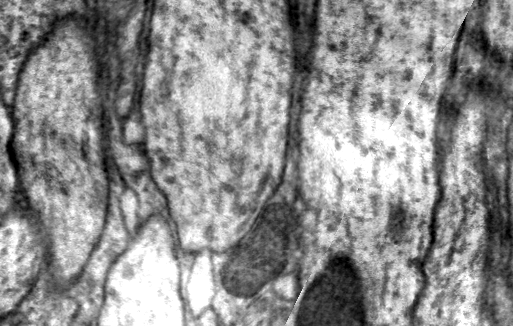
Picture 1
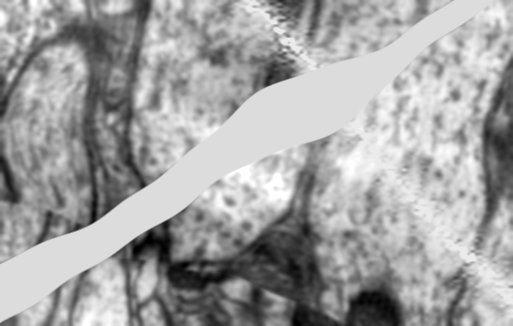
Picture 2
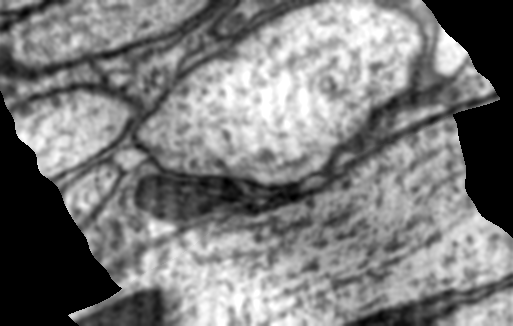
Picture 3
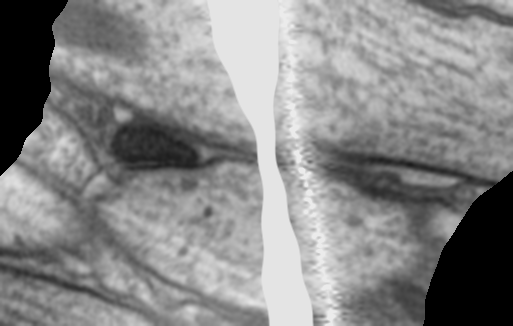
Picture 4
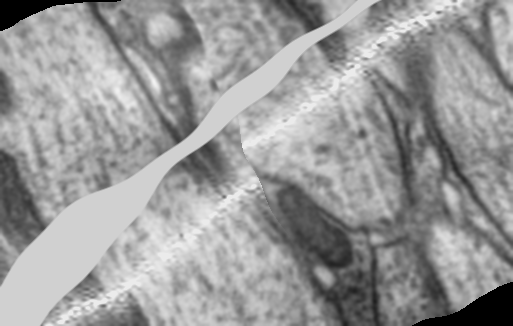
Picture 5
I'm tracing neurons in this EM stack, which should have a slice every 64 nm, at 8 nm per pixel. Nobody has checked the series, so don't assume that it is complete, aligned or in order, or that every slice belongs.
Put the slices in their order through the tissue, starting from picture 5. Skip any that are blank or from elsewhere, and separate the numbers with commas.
5, 4, 3, 2, 1

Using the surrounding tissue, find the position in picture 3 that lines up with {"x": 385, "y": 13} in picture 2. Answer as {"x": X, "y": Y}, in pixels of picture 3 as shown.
{"x": 428, "y": 182}

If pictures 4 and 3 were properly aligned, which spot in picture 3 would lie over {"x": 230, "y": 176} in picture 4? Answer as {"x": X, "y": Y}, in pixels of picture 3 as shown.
{"x": 264, "y": 169}

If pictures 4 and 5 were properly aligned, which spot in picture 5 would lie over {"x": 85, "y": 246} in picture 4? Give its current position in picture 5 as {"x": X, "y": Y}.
{"x": 427, "y": 197}

